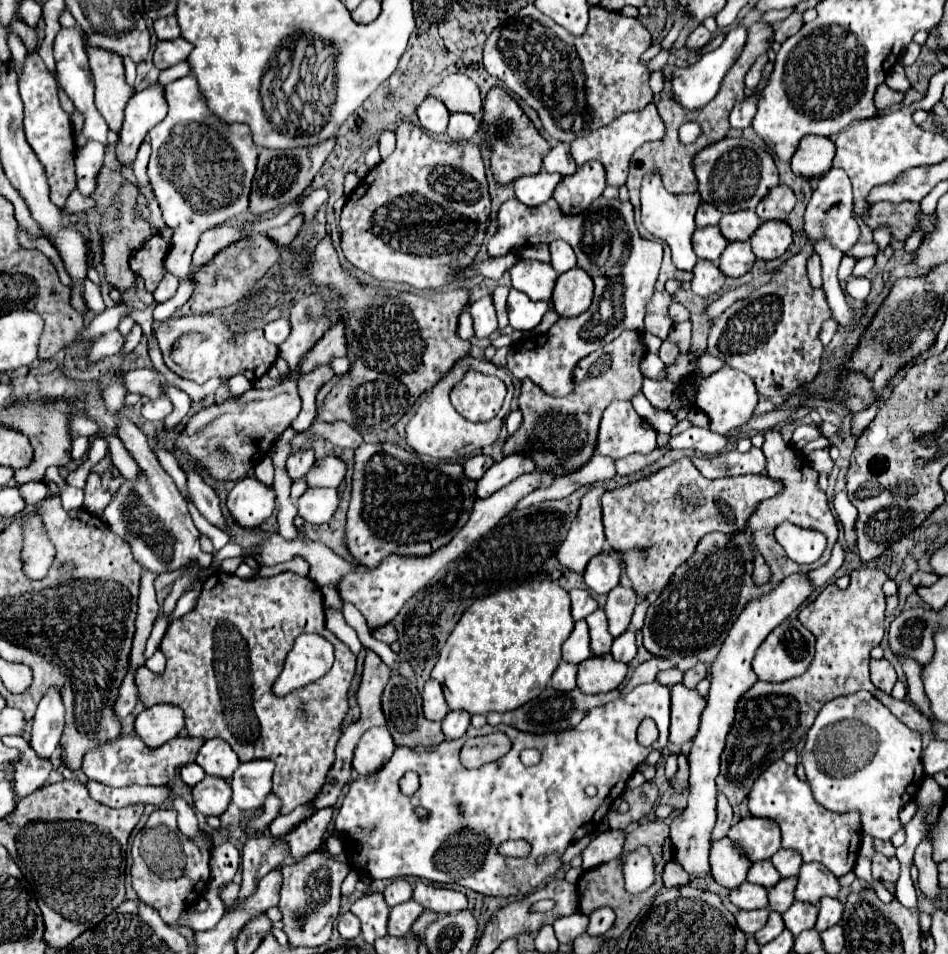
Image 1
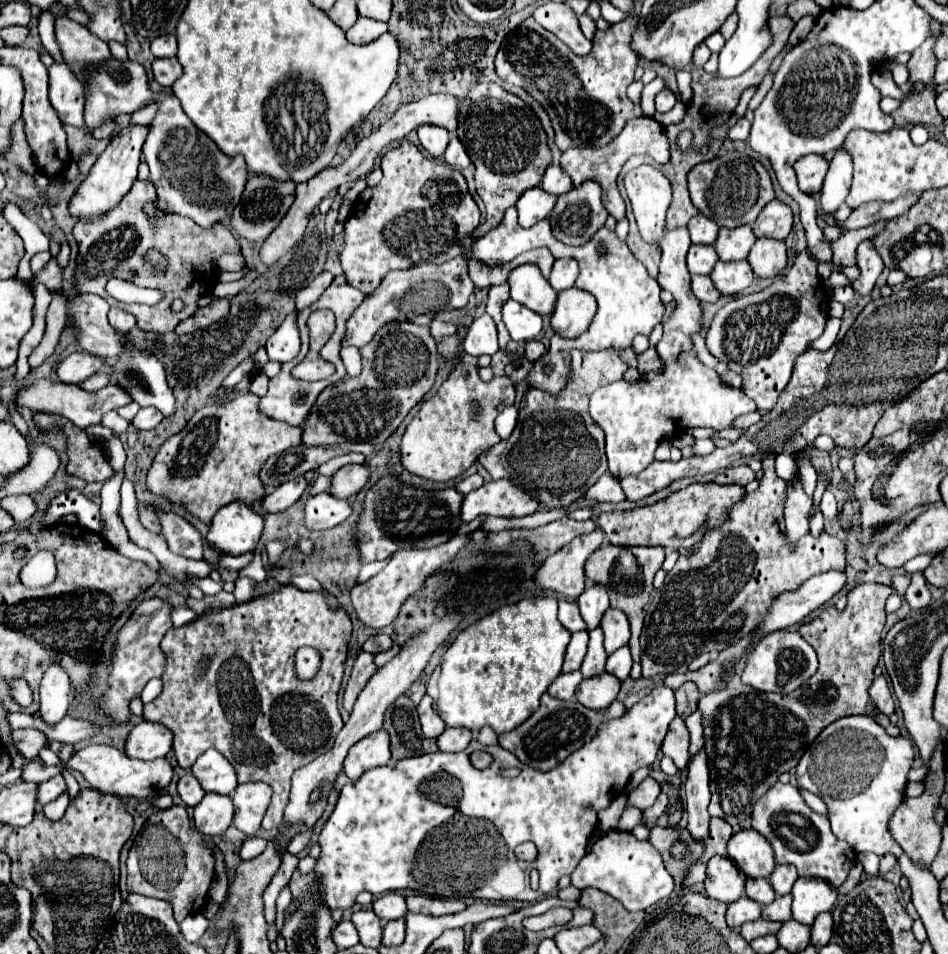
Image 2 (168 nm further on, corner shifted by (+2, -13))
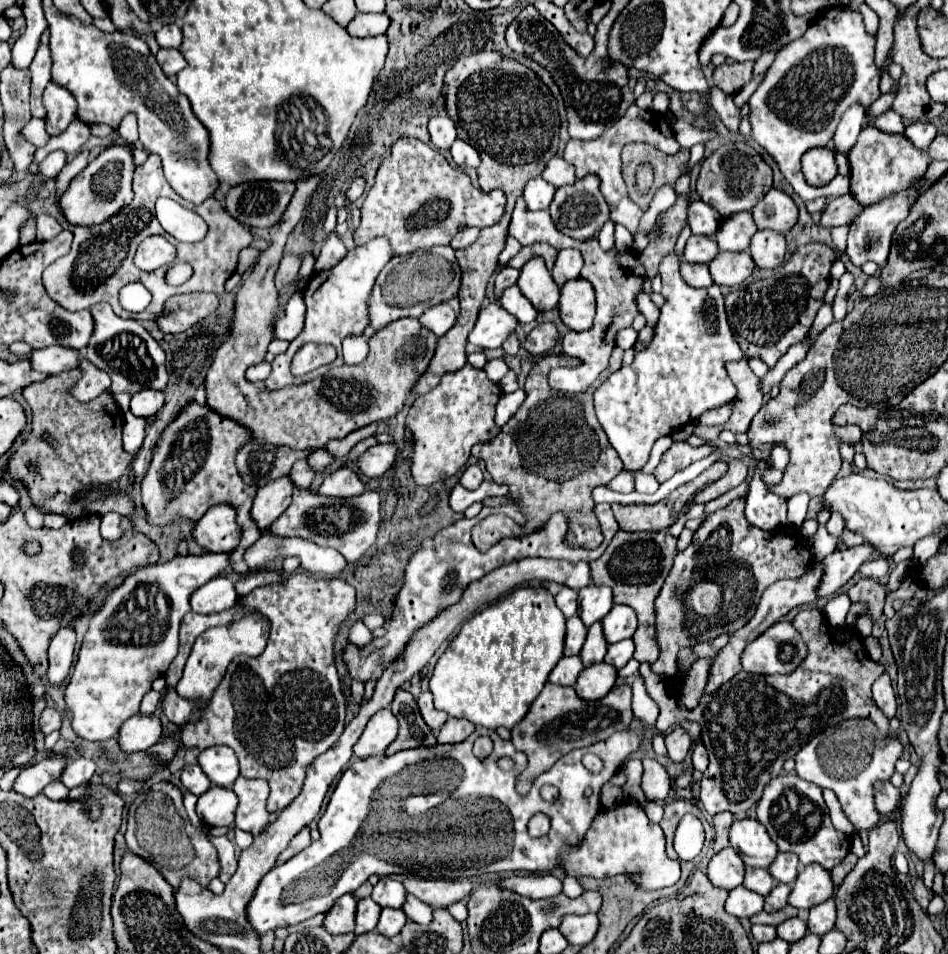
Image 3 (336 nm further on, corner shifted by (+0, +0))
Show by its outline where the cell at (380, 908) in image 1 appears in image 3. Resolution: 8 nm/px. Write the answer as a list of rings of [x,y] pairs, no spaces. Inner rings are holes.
[[[362,898],[358,902],[358,908],[356,908],[356,928],[354,928],[354,934],[372,932],[376,928],[376,924],[378,924],[380,910],[382,908],[372,898]]]

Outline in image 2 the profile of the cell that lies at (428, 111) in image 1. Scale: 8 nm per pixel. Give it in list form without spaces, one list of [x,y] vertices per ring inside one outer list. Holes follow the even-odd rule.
[[[420,125],[418,127],[418,139],[430,155],[440,157],[440,155],[444,155],[444,149],[450,141],[450,133],[442,127],[436,127],[436,125]]]

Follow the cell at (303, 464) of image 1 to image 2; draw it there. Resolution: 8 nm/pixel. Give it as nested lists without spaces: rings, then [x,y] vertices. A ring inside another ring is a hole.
[[[296,477],[294,481],[286,481],[278,485],[268,497],[264,497],[264,509],[268,513],[280,513],[286,511],[292,503],[296,503],[308,487],[306,477]]]

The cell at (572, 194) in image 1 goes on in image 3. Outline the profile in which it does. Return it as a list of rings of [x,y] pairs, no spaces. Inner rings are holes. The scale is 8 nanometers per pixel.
[[[586,176],[582,180],[576,180],[572,186],[560,186],[556,190],[556,196],[550,204],[550,216],[556,224],[556,228],[564,234],[570,236],[574,240],[588,240],[588,238],[596,238],[600,228],[608,222],[610,218],[610,210],[608,204],[604,200],[604,196],[600,194],[600,180],[598,176]]]

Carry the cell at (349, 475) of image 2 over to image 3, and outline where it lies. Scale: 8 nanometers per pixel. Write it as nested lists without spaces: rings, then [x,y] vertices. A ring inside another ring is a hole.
[[[394,442],[388,444],[376,444],[372,448],[368,448],[360,460],[358,466],[364,472],[364,476],[368,478],[380,478],[386,474],[386,470],[390,470],[396,462],[398,456],[398,446]]]

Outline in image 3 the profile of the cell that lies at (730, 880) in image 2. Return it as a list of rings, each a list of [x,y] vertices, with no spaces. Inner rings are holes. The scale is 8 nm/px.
[[[724,848],[722,852],[714,854],[708,864],[708,880],[724,890],[734,890],[744,880],[744,862],[740,860],[738,852],[732,848]]]

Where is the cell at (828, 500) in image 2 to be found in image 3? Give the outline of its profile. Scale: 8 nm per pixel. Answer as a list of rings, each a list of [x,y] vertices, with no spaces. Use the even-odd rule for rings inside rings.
[[[834,512],[834,514],[830,516],[830,520],[828,520],[828,524],[826,524],[826,530],[828,530],[830,536],[834,536],[834,538],[840,538],[840,536],[842,536],[844,520],[842,520],[842,516],[840,516],[838,512]]]

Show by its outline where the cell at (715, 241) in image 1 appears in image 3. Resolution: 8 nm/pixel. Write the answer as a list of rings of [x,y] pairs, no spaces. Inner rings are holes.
[[[690,236],[690,240],[686,242],[684,260],[686,262],[708,264],[710,260],[714,260],[716,254],[718,254],[718,244],[716,244],[714,238],[708,238],[708,236]]]

